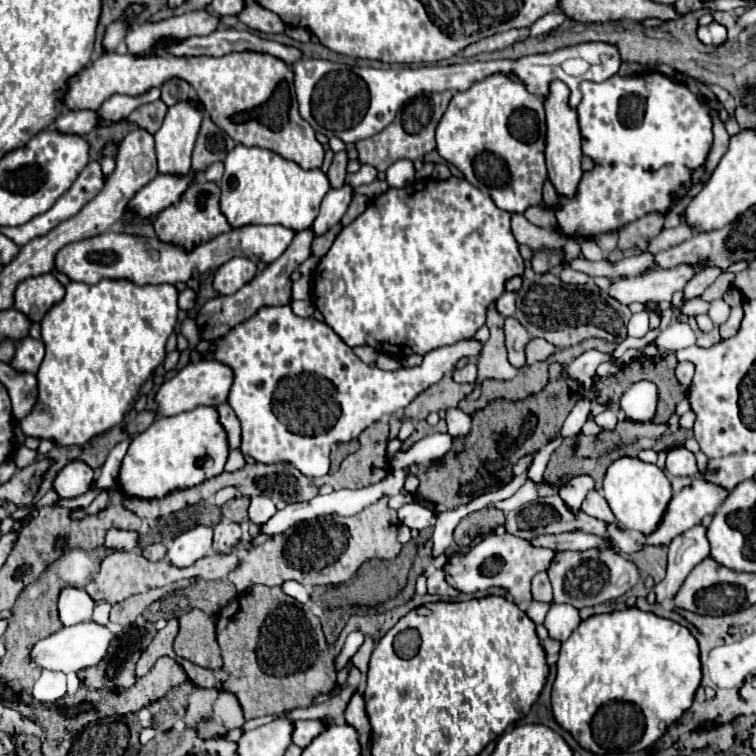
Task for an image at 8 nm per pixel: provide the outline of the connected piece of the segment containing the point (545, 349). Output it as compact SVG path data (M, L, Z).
M533 339L527 345L527 363L537 363L541 359L547 359L551 353L555 351L555 347L551 347L551 343L547 343L545 339Z

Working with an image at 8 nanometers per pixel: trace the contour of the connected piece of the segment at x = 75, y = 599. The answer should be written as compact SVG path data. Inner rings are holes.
M67 587L59 595L59 619L63 625L89 621L93 615L93 607L93 599L83 589Z

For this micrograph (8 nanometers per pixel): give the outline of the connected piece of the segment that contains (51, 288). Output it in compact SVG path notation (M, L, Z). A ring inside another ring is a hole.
M45 273L39 277L25 279L15 291L15 309L25 313L29 321L39 323L45 313L65 297L65 287L55 275Z

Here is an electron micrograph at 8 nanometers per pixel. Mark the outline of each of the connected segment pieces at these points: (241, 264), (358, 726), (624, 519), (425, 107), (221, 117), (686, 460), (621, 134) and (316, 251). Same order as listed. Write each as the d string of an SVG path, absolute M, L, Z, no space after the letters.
M233 257L225 265L221 265L215 273L213 287L221 295L231 295L239 291L245 283L249 283L257 275L257 265L247 257Z
M355 693L347 711L345 711L345 721L357 731L359 735L359 743L363 747L363 753L365 749L369 749L369 741L371 741L371 725L367 723L367 713L365 713L365 701L363 701L363 695Z
M621 457L607 469L603 491L605 491L605 499L607 499L615 519L625 529L635 529L643 535L651 535L659 527L659 523L665 515L665 509L673 497L671 483L657 465L643 463L643 461L631 459L631 457Z
M443 91L443 93L423 93L415 99L411 99L395 117L395 121L385 127L379 135L373 135L369 139L359 141L357 153L359 153L359 163L361 165L371 165L377 171L385 171L389 165L393 165L399 159L423 159L423 155L427 155L429 151L435 149L435 129L451 101L453 93L451 91Z
M129 53L101 55L83 73L69 81L65 95L67 109L97 111L113 93L141 95L151 87L159 87L171 77L181 77L193 85L213 123L223 129L235 143L245 147L261 147L297 163L301 169L319 169L323 163L323 147L315 139L313 127L301 119L295 105L295 89L291 69L271 55L263 53L231 53L223 57L173 57L147 55L133 57Z
M685 447L669 451L667 453L667 471L677 477L695 477L695 473L697 473L695 455L691 451L687 451Z
M649 71L639 77L613 75L603 83L583 81L579 85L579 91L583 93L581 103L577 105L577 119L579 119L581 139L583 139L583 155L591 157L595 165L629 165L629 167L641 167L647 171L657 171L665 163L663 153L667 149L685 151L685 165L691 171L697 171L707 161L711 143L713 143L711 109L719 111L721 109L719 101L705 99L705 103L701 103L699 97L687 85L681 85L657 71Z
M338 223L329 229L325 235L315 237L311 245L312 255L319 258L323 257L330 249L331 245L333 244L335 238L338 236L342 228L343 225L341 223Z

